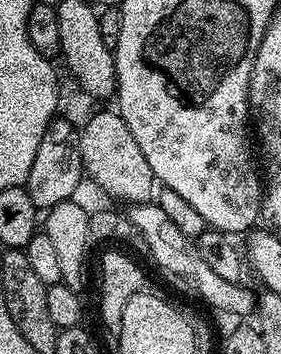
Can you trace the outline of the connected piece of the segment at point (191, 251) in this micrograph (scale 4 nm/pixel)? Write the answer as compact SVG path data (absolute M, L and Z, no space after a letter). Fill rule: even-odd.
M156 203L129 205L127 216L131 219L131 223L135 223L135 227L139 227L145 240L144 248L149 249L154 263L167 276L182 281L191 292L198 293L211 308L218 309L221 313L230 313L233 317L252 318L254 316L257 308L254 290L249 290L245 283L238 283L215 275L215 271L211 271L211 267L207 267L196 240L183 235L183 231L179 231L179 227L175 227L175 223L171 223L171 215L166 215L163 207L159 207Z

